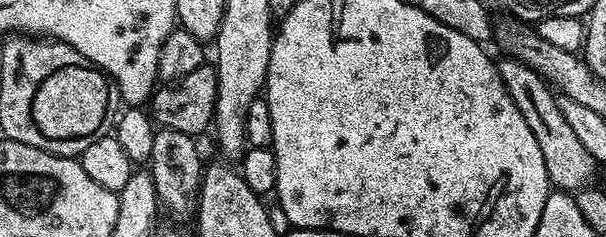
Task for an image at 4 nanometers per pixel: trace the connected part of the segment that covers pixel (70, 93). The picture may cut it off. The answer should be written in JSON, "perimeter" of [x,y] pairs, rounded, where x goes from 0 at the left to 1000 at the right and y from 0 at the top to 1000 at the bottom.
{"perimeter":[[[134,266],[127,291],[106,291],[106,308],[92,308],[92,325],[79,325],[73,376],[66,376],[66,409],[59,409],[59,511],[66,511],[66,544],[86,561],[86,578],[125,578],[125,561],[158,544],[165,477],[182,477],[182,447],[172,430],[172,392],[180,371],[180,329],[145,266]]]}

